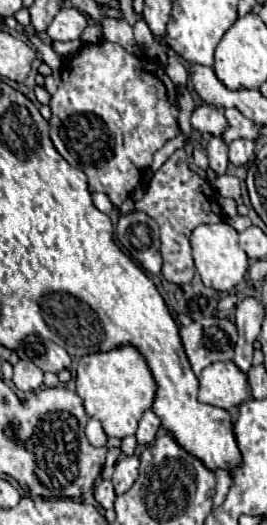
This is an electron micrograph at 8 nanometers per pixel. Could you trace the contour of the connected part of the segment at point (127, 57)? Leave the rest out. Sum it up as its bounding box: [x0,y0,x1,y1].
[49,41,179,207]

